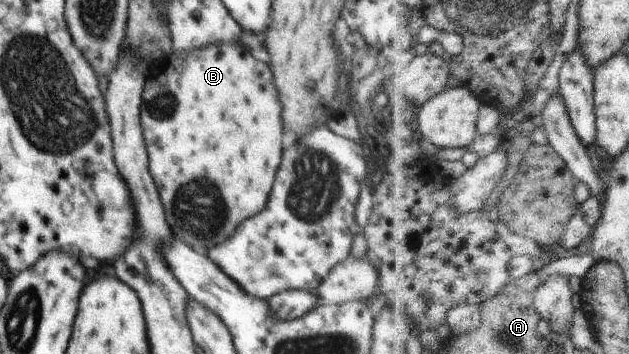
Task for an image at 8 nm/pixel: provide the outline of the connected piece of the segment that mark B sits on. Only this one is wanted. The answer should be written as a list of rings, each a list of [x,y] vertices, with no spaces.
[[[213,43],[201,49],[175,51],[166,54],[162,61],[149,66],[148,77],[142,94],[143,102],[140,110],[140,121],[146,151],[148,152],[148,169],[160,194],[165,214],[167,214],[167,224],[170,226],[173,238],[185,240],[191,248],[207,255],[209,249],[223,244],[223,241],[232,237],[236,228],[243,221],[259,214],[267,206],[271,194],[271,184],[275,180],[277,168],[281,164],[281,154],[283,154],[283,146],[281,146],[281,138],[283,138],[281,104],[277,98],[273,76],[271,76],[267,64],[254,58],[249,48],[233,43]]]

